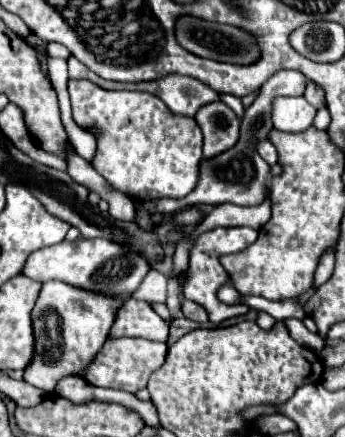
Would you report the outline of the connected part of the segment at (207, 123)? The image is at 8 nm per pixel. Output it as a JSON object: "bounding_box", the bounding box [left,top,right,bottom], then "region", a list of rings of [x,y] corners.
{"bounding_box":[196,103,240,157],"region":[[[206,103],[196,111],[196,123],[204,133],[204,155],[212,157],[230,149],[238,141],[240,121],[236,113],[220,103]]]}

